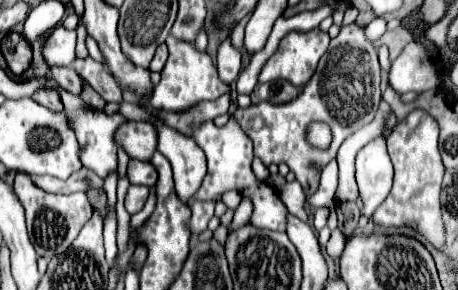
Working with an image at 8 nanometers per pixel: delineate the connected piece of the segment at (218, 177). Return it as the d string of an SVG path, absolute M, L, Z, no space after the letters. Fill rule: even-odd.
M205 120L199 124L193 124L191 128L191 138L197 142L197 146L205 152L207 158L207 174L203 178L201 188L191 196L189 204L201 200L221 200L221 196L229 190L237 190L241 198L249 198L253 204L253 214L249 222L255 228L265 228L265 230L275 230L275 232L285 232L287 228L287 206L281 202L277 190L269 186L263 180L257 180L253 170L251 170L251 160L253 160L253 144L249 144L249 138L241 138L241 132L237 124L227 124L223 128L217 128L213 120Z

